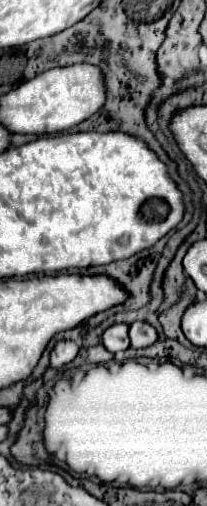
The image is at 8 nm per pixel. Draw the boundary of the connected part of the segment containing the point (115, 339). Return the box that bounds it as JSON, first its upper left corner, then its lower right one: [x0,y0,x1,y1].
[101,324,129,354]

